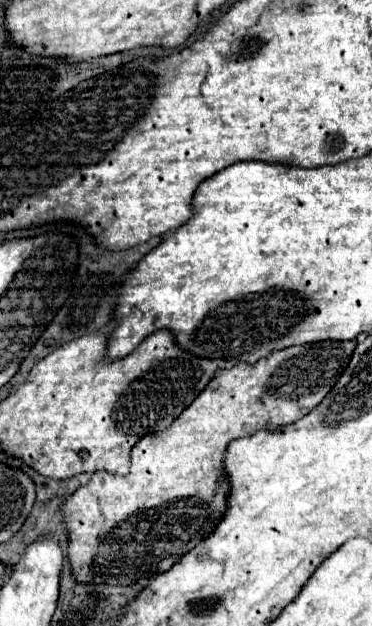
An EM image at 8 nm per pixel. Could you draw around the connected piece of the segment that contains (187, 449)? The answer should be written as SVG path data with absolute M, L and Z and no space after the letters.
M319 341L319 343L309 343L309 345L299 345L299 347L287 347L283 351L273 351L269 357L259 359L253 365L247 363L237 363L231 369L221 369L213 375L213 381L209 381L209 385L205 387L205 393L197 395L197 401L193 401L193 405L189 405L189 409L185 409L185 413L181 413L181 417L177 417L177 421L173 421L173 425L169 425L169 429L157 431L157 433L149 433L145 439L137 441L137 445L133 447L131 453L131 471L123 477L111 475L111 473L93 473L89 483L81 485L63 505L61 505L61 513L63 513L63 521L65 527L69 531L69 551L67 551L67 559L71 563L71 573L73 579L77 579L77 583L85 583L85 585L135 585L137 581L145 581L149 577L155 577L167 569L171 569L189 549L193 549L199 541L203 541L219 523L219 519L225 513L227 507L227 491L229 491L229 483L223 471L223 453L229 445L229 441L239 439L239 437L247 437L253 435L255 431L261 429L275 429L275 427L283 427L287 423L293 423L297 419L301 419L303 415L307 415L315 405L321 403L321 399L329 393L329 389L335 385L337 377L341 377L343 369L349 363L349 357L355 349L353 341Z

